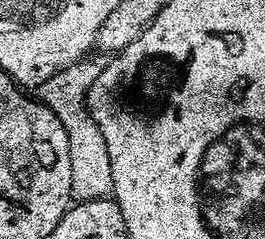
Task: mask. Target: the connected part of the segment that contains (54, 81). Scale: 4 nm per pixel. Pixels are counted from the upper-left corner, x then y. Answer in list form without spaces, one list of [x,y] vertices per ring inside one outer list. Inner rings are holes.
[[[87,55],[81,61],[77,61],[75,65],[69,65],[64,71],[52,75],[52,79],[48,79],[36,89],[37,100],[47,105],[52,111],[52,115],[56,115],[56,119],[60,119],[60,123],[68,135],[68,159],[72,159],[72,191],[70,195],[75,202],[100,201],[109,198],[114,191],[112,163],[108,159],[108,143],[104,143],[104,135],[100,135],[100,127],[96,127],[96,123],[90,118],[90,111],[86,107],[88,91],[92,87],[92,83],[96,83],[96,79],[100,79],[100,71],[104,71],[106,62],[105,56]]]

